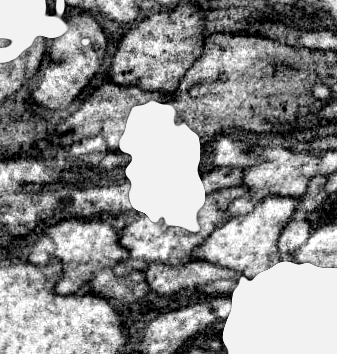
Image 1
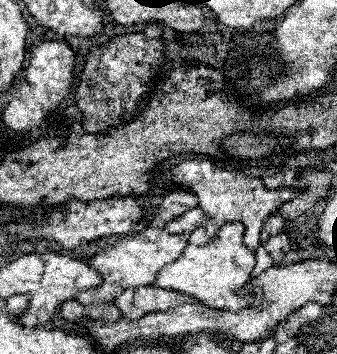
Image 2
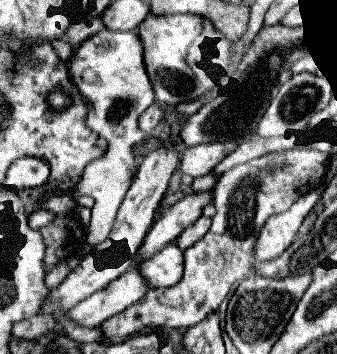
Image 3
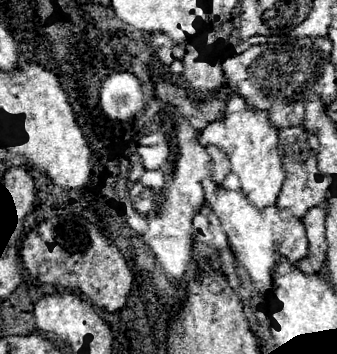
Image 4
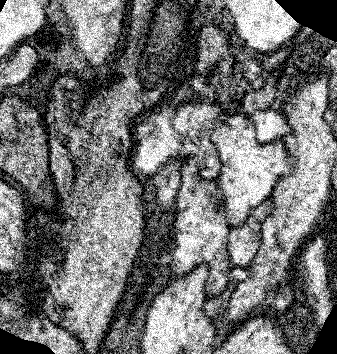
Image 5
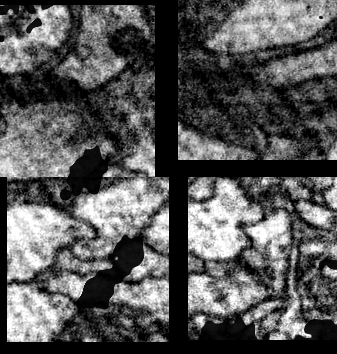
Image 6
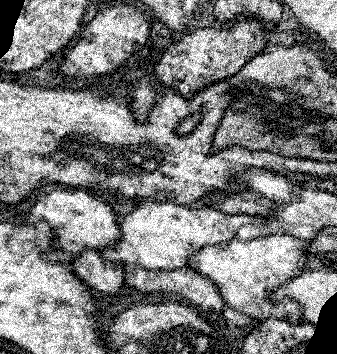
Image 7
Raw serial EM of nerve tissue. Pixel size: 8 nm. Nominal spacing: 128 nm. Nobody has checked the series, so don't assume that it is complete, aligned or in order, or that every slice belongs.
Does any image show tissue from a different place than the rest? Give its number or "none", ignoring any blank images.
3

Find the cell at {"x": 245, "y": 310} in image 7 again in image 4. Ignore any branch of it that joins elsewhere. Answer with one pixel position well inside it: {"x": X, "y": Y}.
{"x": 246, "y": 136}

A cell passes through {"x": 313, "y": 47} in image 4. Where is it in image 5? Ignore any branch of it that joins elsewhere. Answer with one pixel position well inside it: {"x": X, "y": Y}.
{"x": 272, "y": 126}

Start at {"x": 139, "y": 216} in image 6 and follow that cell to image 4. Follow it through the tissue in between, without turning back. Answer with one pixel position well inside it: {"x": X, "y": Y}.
{"x": 254, "y": 235}

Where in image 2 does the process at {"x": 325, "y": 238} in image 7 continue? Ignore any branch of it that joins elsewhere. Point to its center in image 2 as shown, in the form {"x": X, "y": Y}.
{"x": 275, "y": 225}

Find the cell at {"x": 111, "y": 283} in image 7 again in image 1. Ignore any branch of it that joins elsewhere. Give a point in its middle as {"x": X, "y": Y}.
{"x": 106, "y": 282}

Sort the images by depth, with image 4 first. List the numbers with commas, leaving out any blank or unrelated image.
4, 6, 5, 2, 1, 7

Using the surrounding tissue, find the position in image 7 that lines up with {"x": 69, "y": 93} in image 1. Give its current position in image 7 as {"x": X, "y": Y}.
{"x": 98, "y": 66}

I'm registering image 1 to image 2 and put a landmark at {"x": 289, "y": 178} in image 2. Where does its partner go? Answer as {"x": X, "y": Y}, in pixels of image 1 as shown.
{"x": 309, "y": 152}

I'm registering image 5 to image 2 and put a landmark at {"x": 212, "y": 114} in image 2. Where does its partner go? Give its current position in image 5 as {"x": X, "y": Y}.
{"x": 115, "y": 78}

